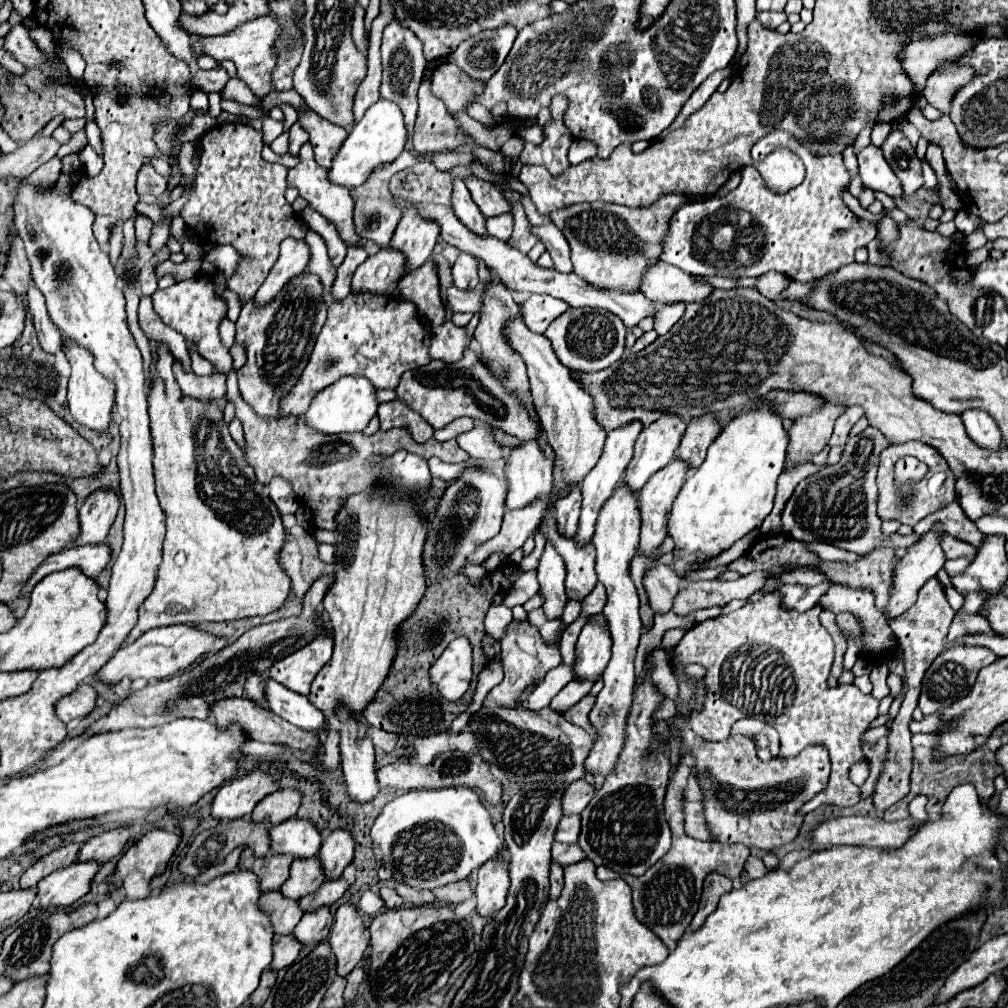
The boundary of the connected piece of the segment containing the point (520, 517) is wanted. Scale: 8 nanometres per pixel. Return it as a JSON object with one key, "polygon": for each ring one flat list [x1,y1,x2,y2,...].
{"polygon":[[528,505,524,509,506,511,500,533,492,541,488,541,488,545,484,545,484,549,480,549,476,557,472,557,472,563,484,563,486,557,498,551,506,555,514,553,518,547,524,545,528,535,536,531,540,517,544,517,544,505]]}

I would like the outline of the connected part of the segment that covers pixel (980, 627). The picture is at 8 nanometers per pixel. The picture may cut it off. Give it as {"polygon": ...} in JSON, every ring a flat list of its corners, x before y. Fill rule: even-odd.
{"polygon":[[962,607,956,611,948,635,945,639,945,649,950,649,956,639,962,635,972,635,972,633,994,633,990,621,982,615,967,615,962,611]]}

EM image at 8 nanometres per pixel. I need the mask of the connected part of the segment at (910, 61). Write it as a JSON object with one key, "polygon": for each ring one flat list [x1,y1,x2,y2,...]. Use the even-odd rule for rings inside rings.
{"polygon":[[948,33,936,39,912,41,912,45,906,45,906,49,902,51,904,71,918,81,916,87,924,87,924,81,940,65,940,61,966,55,976,41,978,35,964,35,964,33]]}

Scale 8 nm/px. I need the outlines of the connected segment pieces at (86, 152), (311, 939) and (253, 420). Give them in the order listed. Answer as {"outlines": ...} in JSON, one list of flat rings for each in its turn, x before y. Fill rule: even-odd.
{"outlines":[[[86,145,86,149,82,149,80,153,80,161,82,161,82,167,88,175,98,175,100,169,102,169,102,157,92,149,92,145]],[[318,909,314,913,308,913,300,919,300,923,294,927,294,937,296,941,300,941,304,947,312,947,318,945,320,941,324,941,330,933,332,927,332,915,330,909]],[[230,369,227,375,226,385,228,393,226,399,234,405,236,417,242,421,244,437,246,437,246,461,254,467,256,479,262,485,268,485,276,475,284,477,296,497,304,501,312,513,314,513,314,525,320,529,334,529,334,515,344,505,344,499,352,493,368,491,372,479,376,477,370,467,366,467,366,459,374,453,394,453,396,449,410,449,412,453,430,459,432,455,446,461,446,463,462,463,468,461,470,455,458,447,454,439,450,441,436,441,430,439,424,445,418,445,404,429,390,429,390,431,378,431,374,435,364,433,340,433,340,435,322,435,312,433,304,425,302,417,284,417,284,419,262,419,252,413,252,409,242,401,242,395,238,391,236,369]]]}

